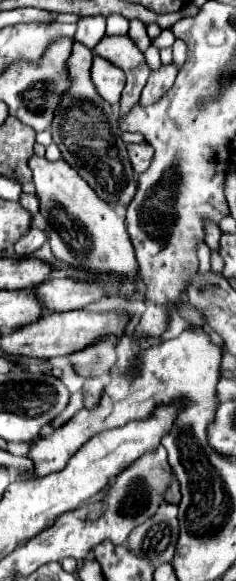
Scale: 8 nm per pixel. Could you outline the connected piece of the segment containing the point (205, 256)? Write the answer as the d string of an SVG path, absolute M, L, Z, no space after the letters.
M200 241L198 245L198 261L200 261L200 271L208 271L210 269L210 249L204 241Z

